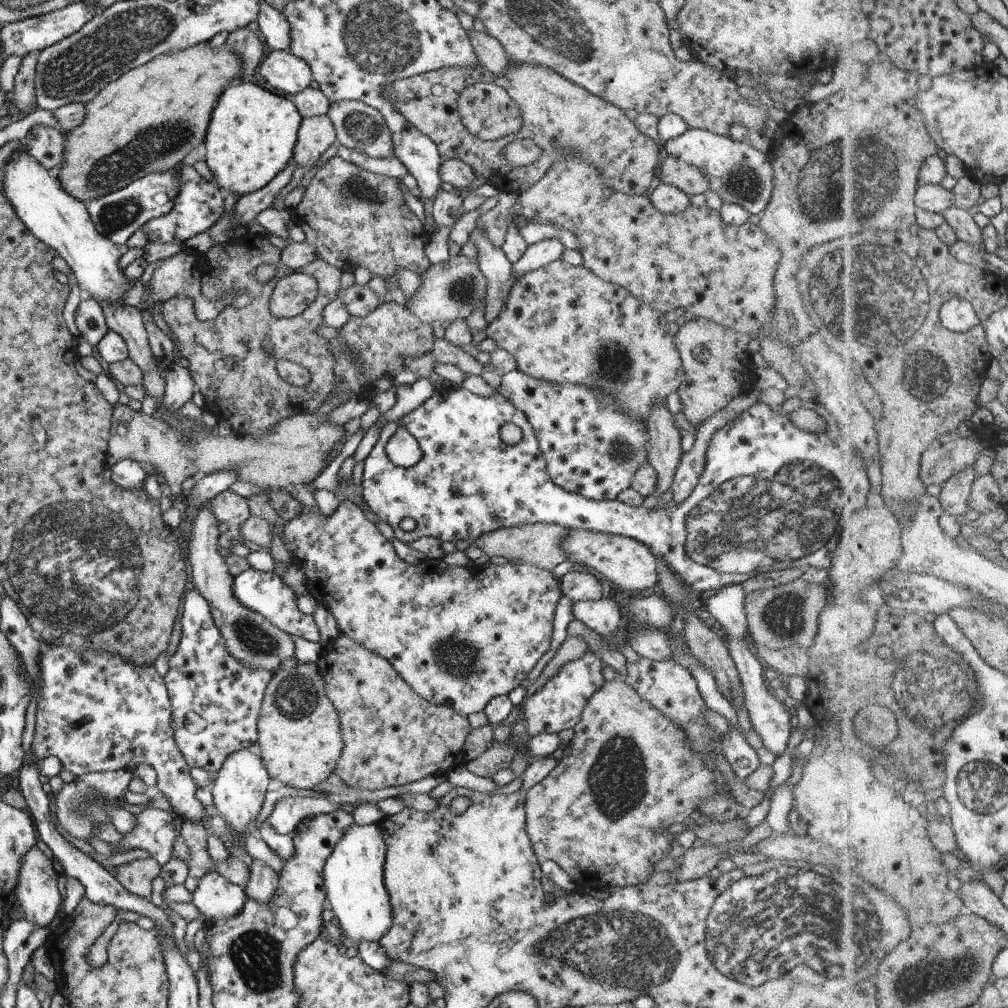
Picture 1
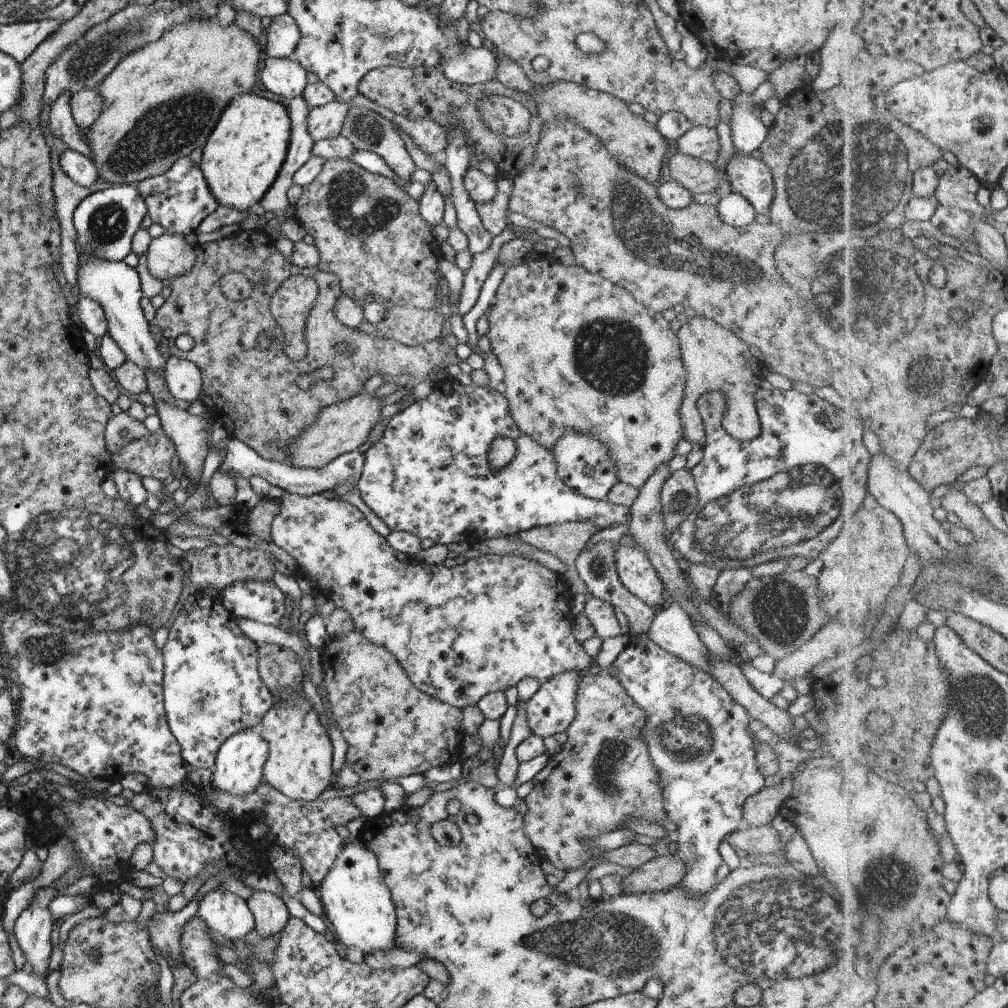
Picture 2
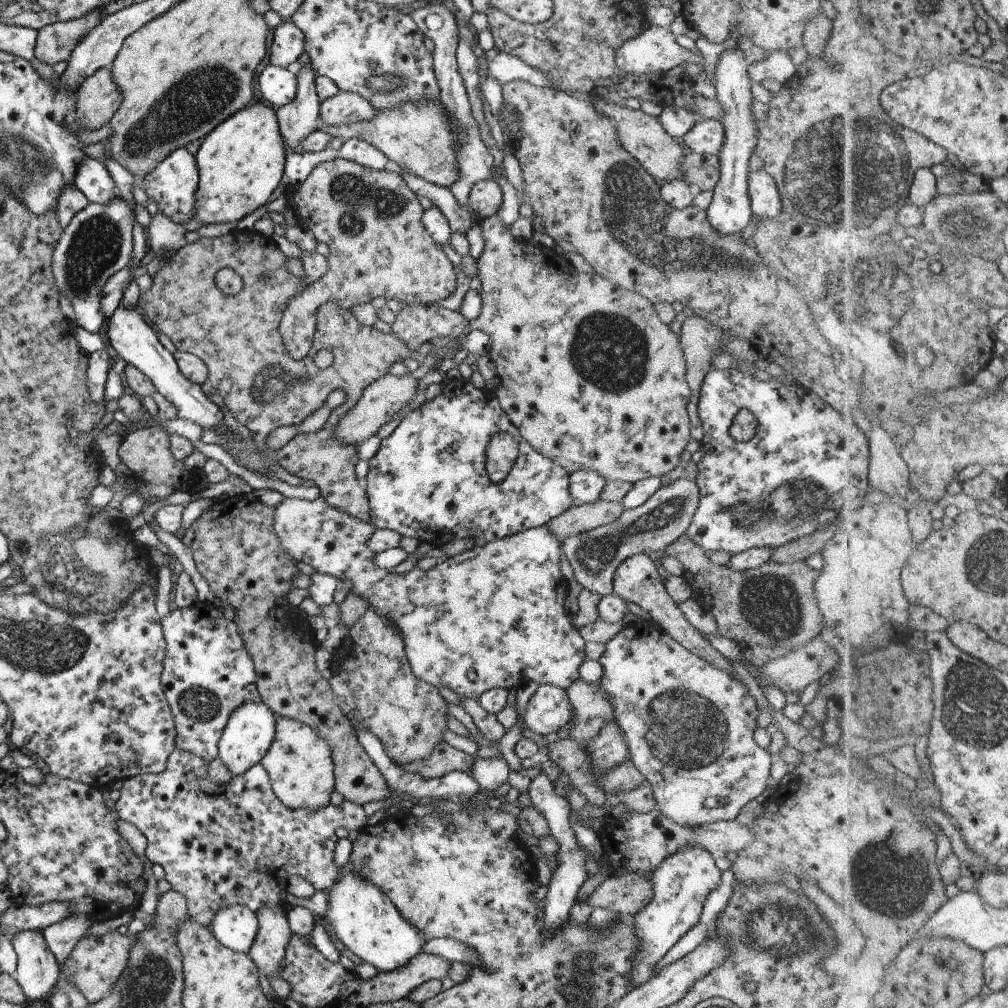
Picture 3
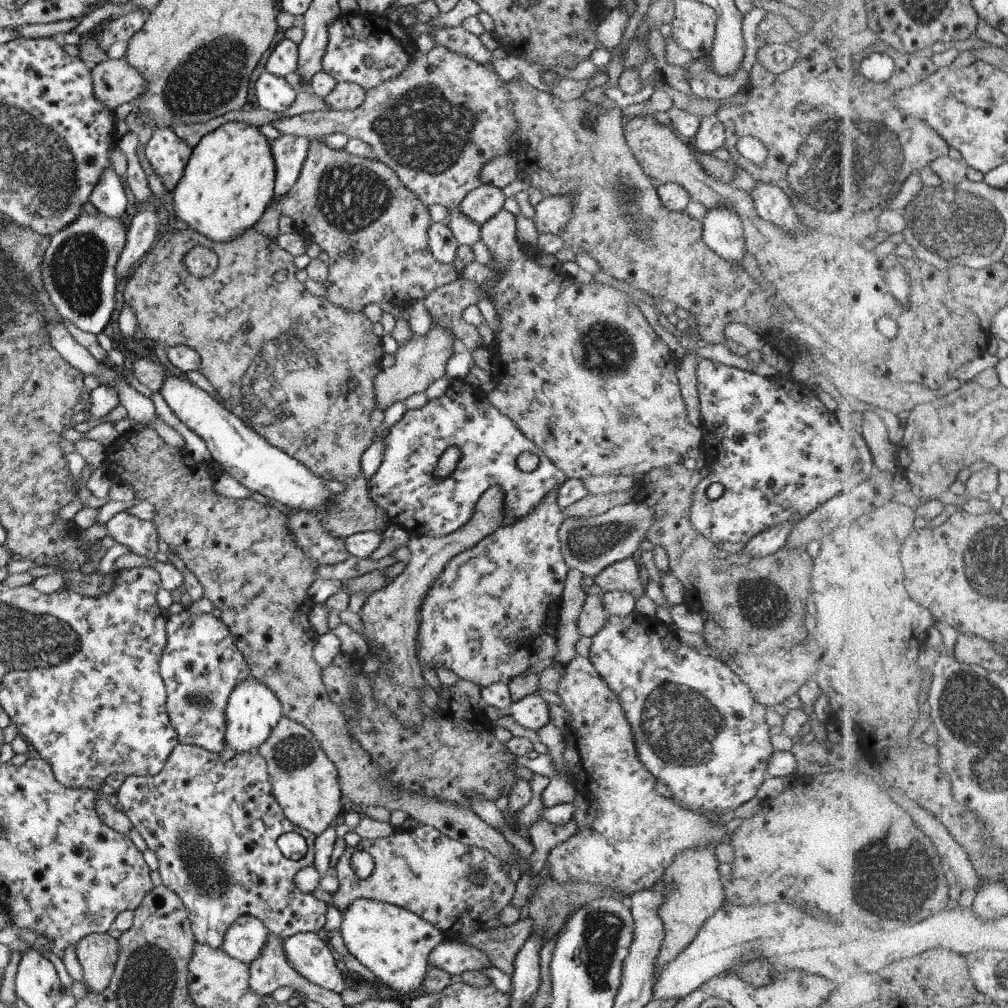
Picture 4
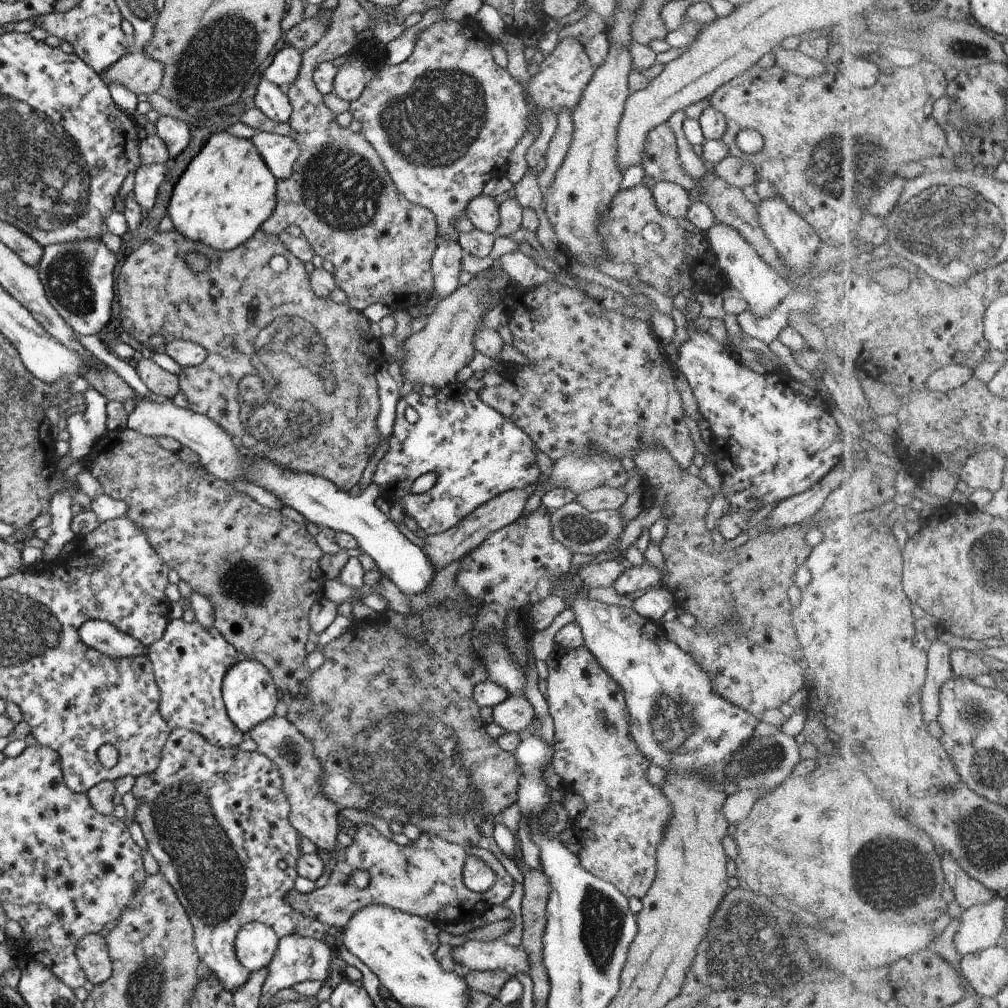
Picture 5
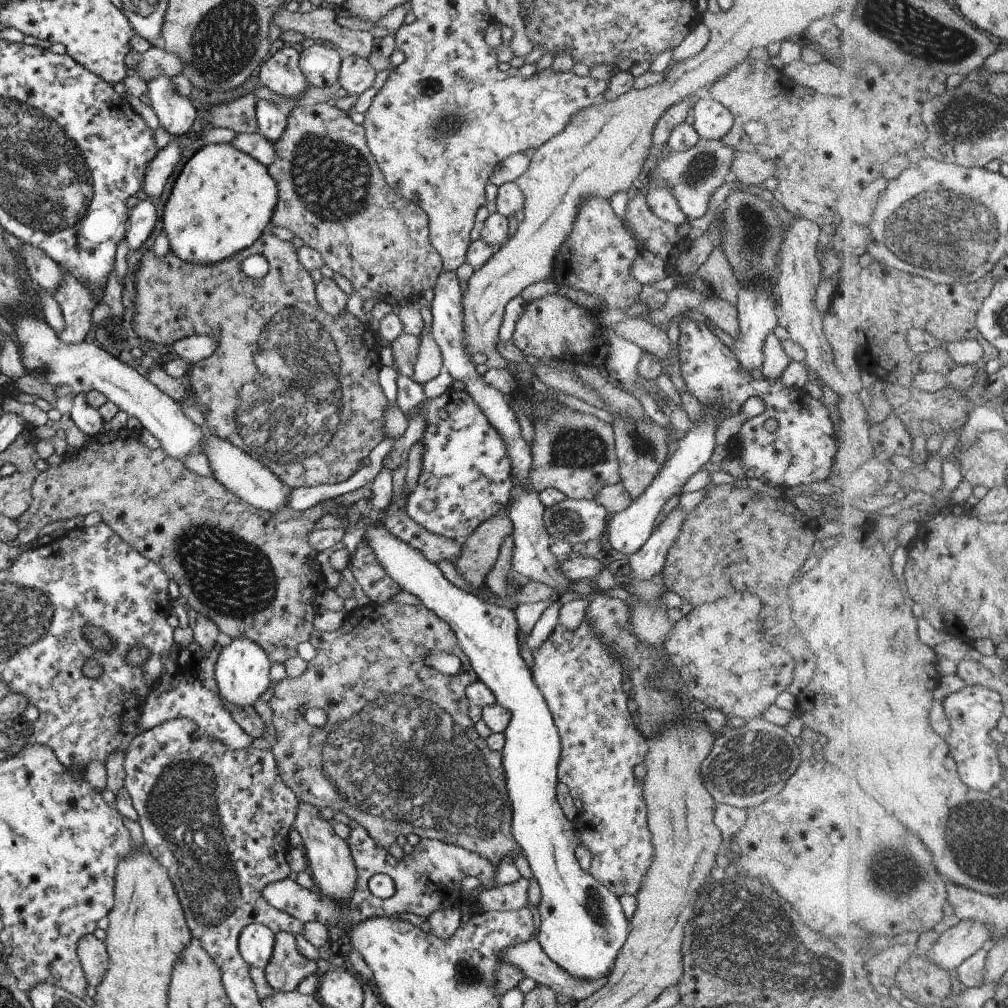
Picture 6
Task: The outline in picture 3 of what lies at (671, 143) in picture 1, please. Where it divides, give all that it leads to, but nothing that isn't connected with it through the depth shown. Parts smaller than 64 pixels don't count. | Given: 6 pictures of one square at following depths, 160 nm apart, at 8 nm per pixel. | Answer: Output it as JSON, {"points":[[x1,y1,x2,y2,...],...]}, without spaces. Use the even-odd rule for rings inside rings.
{"points":[[715,119,695,122,679,140,686,151,709,156,718,154,723,141,724,128],[761,168,749,173,746,187,753,217,773,219,781,212,781,201,776,184,765,169]]}

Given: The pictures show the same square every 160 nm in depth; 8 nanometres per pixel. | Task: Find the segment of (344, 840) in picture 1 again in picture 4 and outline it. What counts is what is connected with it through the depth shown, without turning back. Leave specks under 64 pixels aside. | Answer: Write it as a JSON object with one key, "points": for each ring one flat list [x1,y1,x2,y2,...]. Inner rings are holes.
{"points":[[356,898,341,912,339,934,345,948,373,973,376,981,399,994,416,991,424,981,427,957,442,940,442,931,399,906,375,899]]}

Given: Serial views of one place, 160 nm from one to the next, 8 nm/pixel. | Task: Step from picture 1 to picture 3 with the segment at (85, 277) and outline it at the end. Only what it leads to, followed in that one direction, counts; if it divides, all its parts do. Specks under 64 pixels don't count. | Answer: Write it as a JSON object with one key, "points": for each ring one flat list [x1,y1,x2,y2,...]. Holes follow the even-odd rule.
{"points":[[120,304,108,318,106,334,108,343,117,356,121,357,125,364,133,365,144,374,155,390,175,406,177,410,175,418,190,420,202,429,211,428,218,420,222,420,222,413,218,406,201,392,199,385,192,383,179,372,173,355,157,341,155,330,144,321,135,306,124,307]]}

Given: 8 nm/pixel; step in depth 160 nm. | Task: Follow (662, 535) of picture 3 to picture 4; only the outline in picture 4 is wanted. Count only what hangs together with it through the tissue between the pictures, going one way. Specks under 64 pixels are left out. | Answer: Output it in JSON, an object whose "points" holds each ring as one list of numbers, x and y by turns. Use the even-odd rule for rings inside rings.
{"points":[[632,500,594,517,569,517,562,522,556,532,563,560,569,569,578,570,584,577,593,580,606,566,638,553,639,544,641,540,645,540,645,534,649,534,649,526,655,519,653,507,647,505,646,501]]}

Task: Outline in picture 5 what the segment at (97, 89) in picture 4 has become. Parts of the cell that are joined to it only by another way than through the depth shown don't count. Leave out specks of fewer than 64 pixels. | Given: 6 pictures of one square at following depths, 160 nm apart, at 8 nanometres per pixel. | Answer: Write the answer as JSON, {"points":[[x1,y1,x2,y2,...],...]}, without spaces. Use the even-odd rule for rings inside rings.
{"points":[[142,52,125,53,104,70,102,78,124,86,135,96,149,95,159,88,162,72,163,65]]}

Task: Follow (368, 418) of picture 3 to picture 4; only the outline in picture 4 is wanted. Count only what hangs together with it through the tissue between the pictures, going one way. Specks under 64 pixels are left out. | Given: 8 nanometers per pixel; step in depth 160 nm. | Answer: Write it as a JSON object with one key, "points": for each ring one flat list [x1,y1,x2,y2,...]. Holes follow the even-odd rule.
{"points":[[438,325,431,326,425,336,415,335,410,342,399,345,394,364,389,368,380,369,374,376,372,383,375,408,385,412,391,404,399,400,404,401,411,394,424,392,429,384,444,376,445,362,458,346,452,334]]}

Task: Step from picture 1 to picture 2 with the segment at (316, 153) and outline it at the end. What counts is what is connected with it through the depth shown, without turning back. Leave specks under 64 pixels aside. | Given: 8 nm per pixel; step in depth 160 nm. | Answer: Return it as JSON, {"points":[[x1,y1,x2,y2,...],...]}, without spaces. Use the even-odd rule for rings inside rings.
{"points":[[332,101,324,106,309,109,307,114,307,132,311,140,323,140,323,138,335,138,340,135,349,105,345,102]]}

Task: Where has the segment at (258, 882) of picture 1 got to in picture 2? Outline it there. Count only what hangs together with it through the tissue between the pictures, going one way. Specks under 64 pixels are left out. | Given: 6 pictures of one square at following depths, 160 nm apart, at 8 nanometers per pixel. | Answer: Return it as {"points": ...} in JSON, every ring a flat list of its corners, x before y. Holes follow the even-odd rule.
{"points":[[252,890,245,902,253,916,254,930,259,937,271,938,280,934,289,918,281,898,271,892]]}

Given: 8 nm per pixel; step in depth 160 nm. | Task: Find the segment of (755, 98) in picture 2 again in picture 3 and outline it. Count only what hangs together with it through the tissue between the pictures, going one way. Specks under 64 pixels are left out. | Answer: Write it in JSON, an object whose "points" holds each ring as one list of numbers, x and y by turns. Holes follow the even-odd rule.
{"points":[[738,48,724,51,714,68,716,100,722,108,721,124,724,128,724,141,718,152,719,176,712,190,712,199,706,208,706,216,713,232,721,235,741,231,753,219,746,180,749,174,747,161,758,143,756,119,752,104,756,101,749,91,750,80,746,71,748,64]]}

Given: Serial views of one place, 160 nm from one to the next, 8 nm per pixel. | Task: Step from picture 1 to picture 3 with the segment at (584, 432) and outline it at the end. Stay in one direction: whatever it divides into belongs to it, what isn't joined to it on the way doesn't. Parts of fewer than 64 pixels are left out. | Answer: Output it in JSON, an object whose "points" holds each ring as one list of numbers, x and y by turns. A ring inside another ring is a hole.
{"points":[[579,469,568,475,568,491,575,505,592,503,600,496,606,480,591,469]]}

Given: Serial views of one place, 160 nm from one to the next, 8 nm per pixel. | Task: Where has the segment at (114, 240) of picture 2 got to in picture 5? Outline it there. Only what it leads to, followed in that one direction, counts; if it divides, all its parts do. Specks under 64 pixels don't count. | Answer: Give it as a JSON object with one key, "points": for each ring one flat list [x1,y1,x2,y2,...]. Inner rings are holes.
{"points":[[99,239,53,243,42,248,35,266,47,302,76,335,101,334,111,316,115,252]]}

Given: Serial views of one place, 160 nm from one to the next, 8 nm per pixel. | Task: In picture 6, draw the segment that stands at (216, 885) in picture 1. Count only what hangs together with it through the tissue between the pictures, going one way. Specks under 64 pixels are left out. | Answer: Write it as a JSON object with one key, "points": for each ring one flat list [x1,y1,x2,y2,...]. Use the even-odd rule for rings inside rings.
{"points":[[249,923,239,933,237,950,248,966,263,970,271,958,273,945,274,934,266,924]]}

